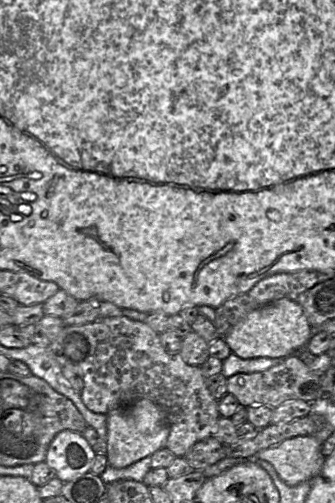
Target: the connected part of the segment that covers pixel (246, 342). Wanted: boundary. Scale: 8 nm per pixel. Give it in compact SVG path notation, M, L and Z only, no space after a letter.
M281 298L249 313L223 339L230 347L231 352L242 359L286 358L306 349L311 336L312 327L308 323L303 308L295 301Z

